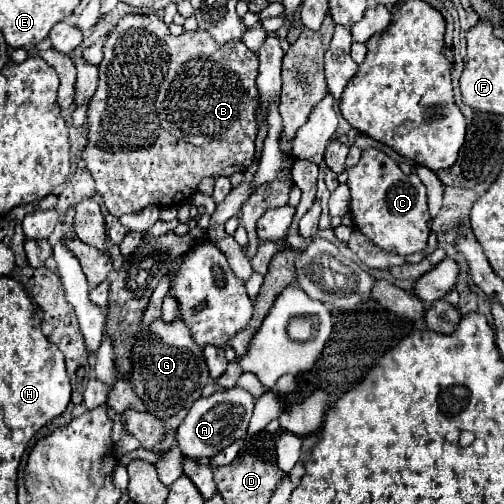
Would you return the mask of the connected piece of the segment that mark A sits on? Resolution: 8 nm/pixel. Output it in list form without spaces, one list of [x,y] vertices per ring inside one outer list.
[[[242,388],[214,392],[208,398],[196,400],[192,404],[188,416],[176,430],[176,442],[182,450],[182,454],[192,460],[210,458],[210,456],[218,454],[220,450],[224,450],[226,446],[230,446],[232,442],[236,442],[238,438],[242,438],[246,434],[248,422],[252,418],[252,410],[254,410],[254,398]]]

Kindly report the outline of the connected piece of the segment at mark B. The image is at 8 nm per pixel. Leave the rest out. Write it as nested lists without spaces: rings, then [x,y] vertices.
[[[128,14],[124,16],[116,28],[106,36],[104,42],[104,58],[98,66],[100,70],[100,80],[98,88],[88,104],[88,144],[82,150],[82,160],[86,162],[86,170],[96,182],[96,196],[104,204],[110,216],[120,218],[124,214],[138,214],[148,206],[170,206],[174,202],[188,200],[196,190],[202,178],[212,176],[232,176],[236,172],[244,172],[254,160],[254,138],[258,130],[256,122],[256,108],[258,108],[258,88],[256,88],[256,76],[258,76],[258,56],[252,54],[242,42],[234,46],[226,46],[218,50],[214,46],[214,40],[204,32],[184,32],[178,38],[170,34],[168,26],[156,16],[156,14]]]

